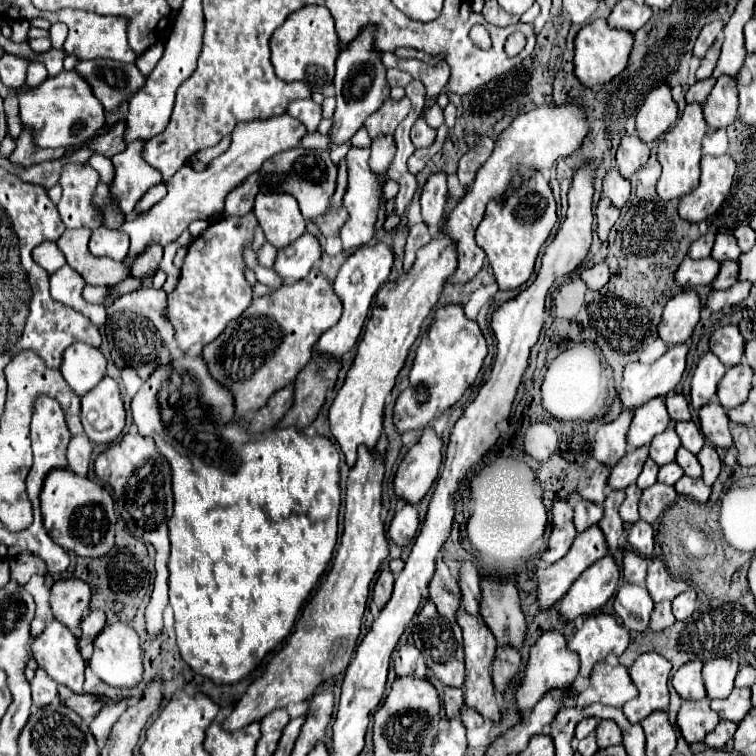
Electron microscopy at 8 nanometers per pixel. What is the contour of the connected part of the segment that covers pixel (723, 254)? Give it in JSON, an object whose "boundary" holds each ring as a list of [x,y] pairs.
{"boundary":[[[731,232],[717,234],[717,240],[715,240],[715,246],[713,246],[713,254],[711,256],[715,260],[719,260],[719,262],[739,258],[741,256],[741,250],[737,246],[737,238]]]}

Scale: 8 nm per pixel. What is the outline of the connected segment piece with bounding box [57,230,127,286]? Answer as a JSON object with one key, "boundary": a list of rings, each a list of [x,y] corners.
{"boundary":[[[65,230],[57,240],[59,250],[65,254],[67,264],[79,272],[85,284],[91,286],[113,286],[125,280],[125,266],[109,258],[95,258],[87,250],[89,230]]]}

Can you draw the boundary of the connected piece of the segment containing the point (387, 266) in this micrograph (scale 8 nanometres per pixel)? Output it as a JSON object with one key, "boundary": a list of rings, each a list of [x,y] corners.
{"boundary":[[[379,242],[375,246],[363,246],[345,260],[345,264],[341,266],[341,270],[339,270],[335,282],[333,282],[335,294],[339,296],[339,300],[343,304],[343,316],[333,328],[329,328],[315,342],[313,354],[325,354],[325,356],[329,356],[333,360],[341,360],[341,356],[355,346],[355,342],[359,340],[359,334],[363,330],[365,318],[369,314],[373,296],[377,294],[379,286],[387,280],[387,276],[391,272],[391,264],[393,264],[393,250],[383,242]]]}

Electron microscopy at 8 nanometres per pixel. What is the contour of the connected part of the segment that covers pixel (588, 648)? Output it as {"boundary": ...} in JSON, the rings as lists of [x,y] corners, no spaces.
{"boundary":[[[591,614],[583,626],[569,640],[569,648],[581,658],[581,676],[589,676],[595,662],[605,660],[607,654],[621,656],[631,642],[629,632],[613,614]]]}

